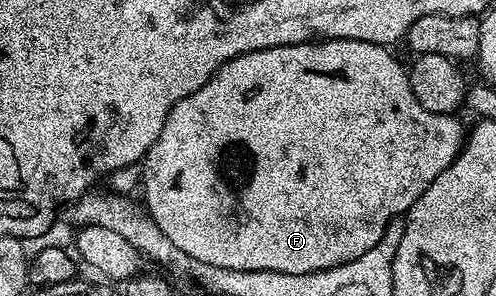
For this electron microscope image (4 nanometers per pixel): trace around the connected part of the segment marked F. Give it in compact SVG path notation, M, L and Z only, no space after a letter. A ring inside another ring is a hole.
M323 39L313 43L256 49L228 61L208 82L200 85L200 89L196 89L196 93L184 97L184 101L180 101L168 113L168 117L164 121L164 129L160 129L160 137L156 137L152 149L147 153L144 160L144 170L141 172L140 191L146 194L145 213L160 227L165 237L172 241L172 245L182 249L188 257L195 258L196 261L200 261L204 265L216 265L225 271L271 271L272 273L303 275L304 273L316 273L324 269L338 267L342 263L361 257L363 253L368 253L368 249L372 249L372 245L376 245L380 241L380 237L384 237L384 229L388 224L394 219L405 216L406 212L410 210L410 206L420 197L420 193L424 193L424 189L428 189L428 185L432 181L436 181L440 177L440 173L444 173L446 164L457 157L464 142L464 127L462 131L462 123L458 120L459 116L457 114L428 113L428 109L424 109L424 105L420 105L420 101L416 101L416 97L412 93L407 68L401 67L397 57L390 51L393 50L387 49L381 43L369 43L355 39Z

